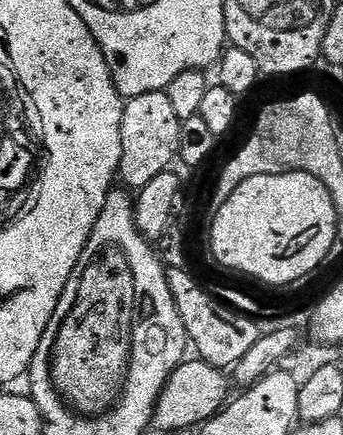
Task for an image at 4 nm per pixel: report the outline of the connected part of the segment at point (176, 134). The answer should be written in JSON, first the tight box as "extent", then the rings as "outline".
{"extent":[118,91,182,189],"outline":[[[149,91],[140,97],[129,100],[122,108],[122,124],[120,125],[122,152],[120,153],[118,173],[121,182],[126,182],[127,188],[140,189],[144,185],[148,185],[148,181],[152,181],[152,177],[160,177],[160,173],[171,170],[173,163],[170,162],[178,159],[181,128],[182,119],[176,117],[176,109],[173,107],[172,101],[168,101],[165,91]]]}

